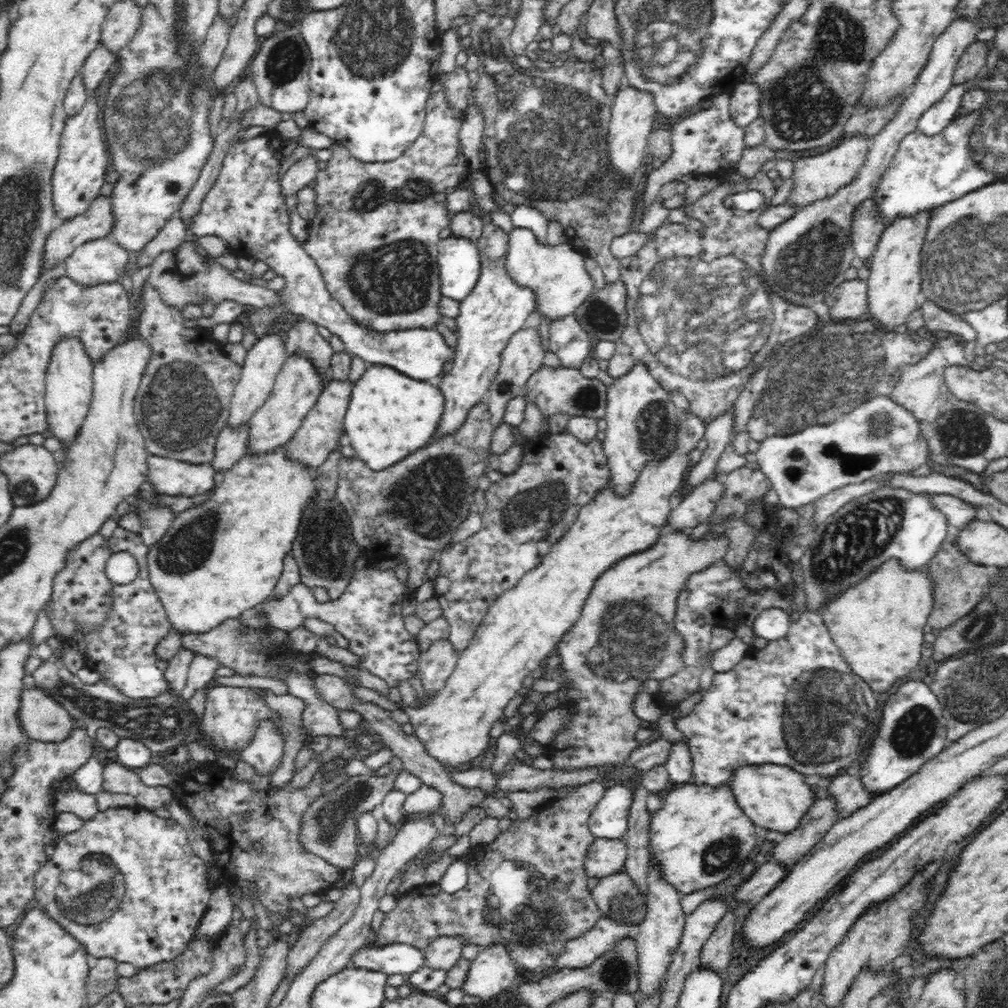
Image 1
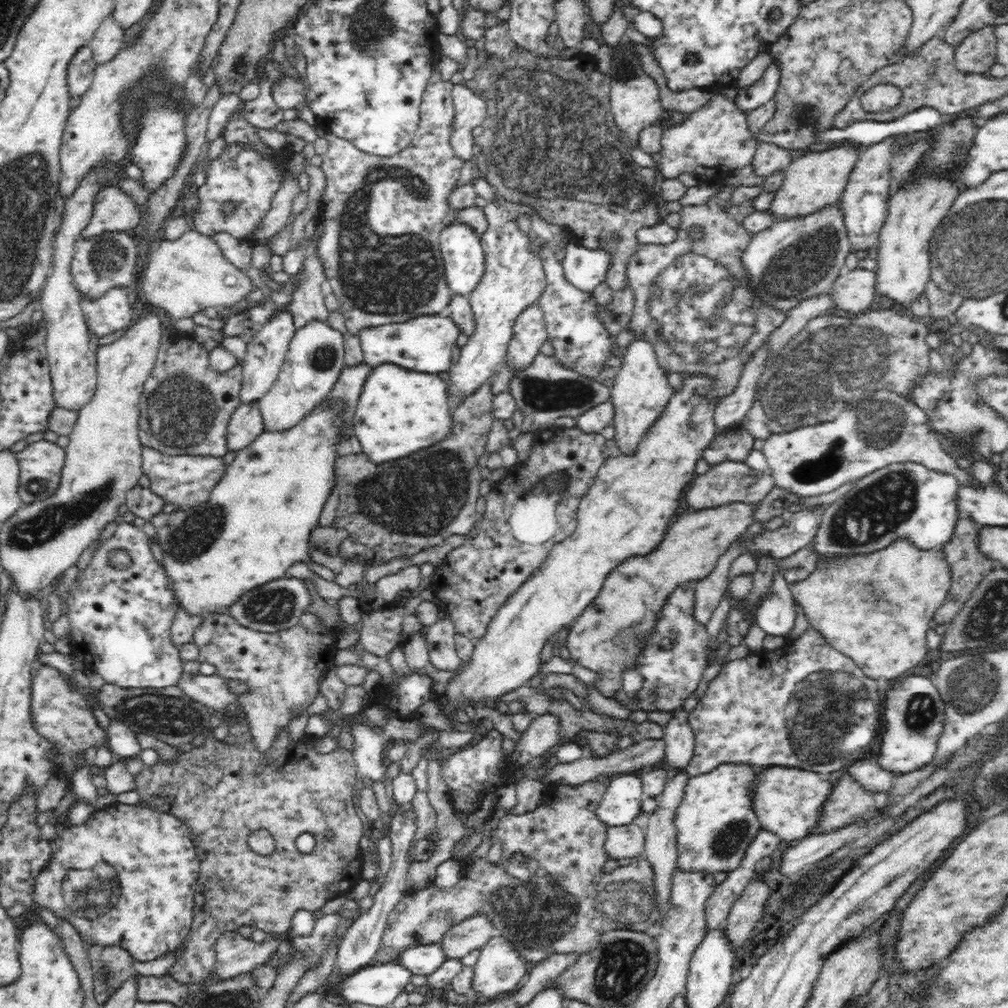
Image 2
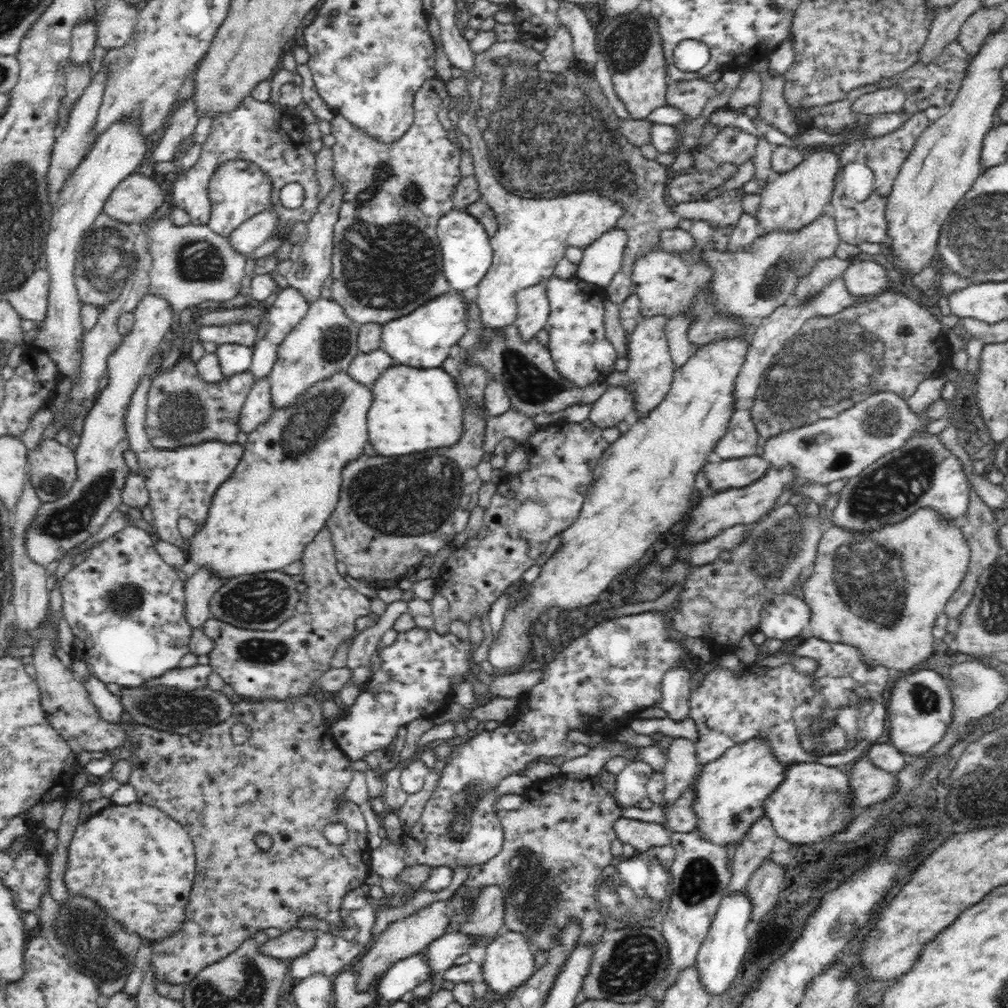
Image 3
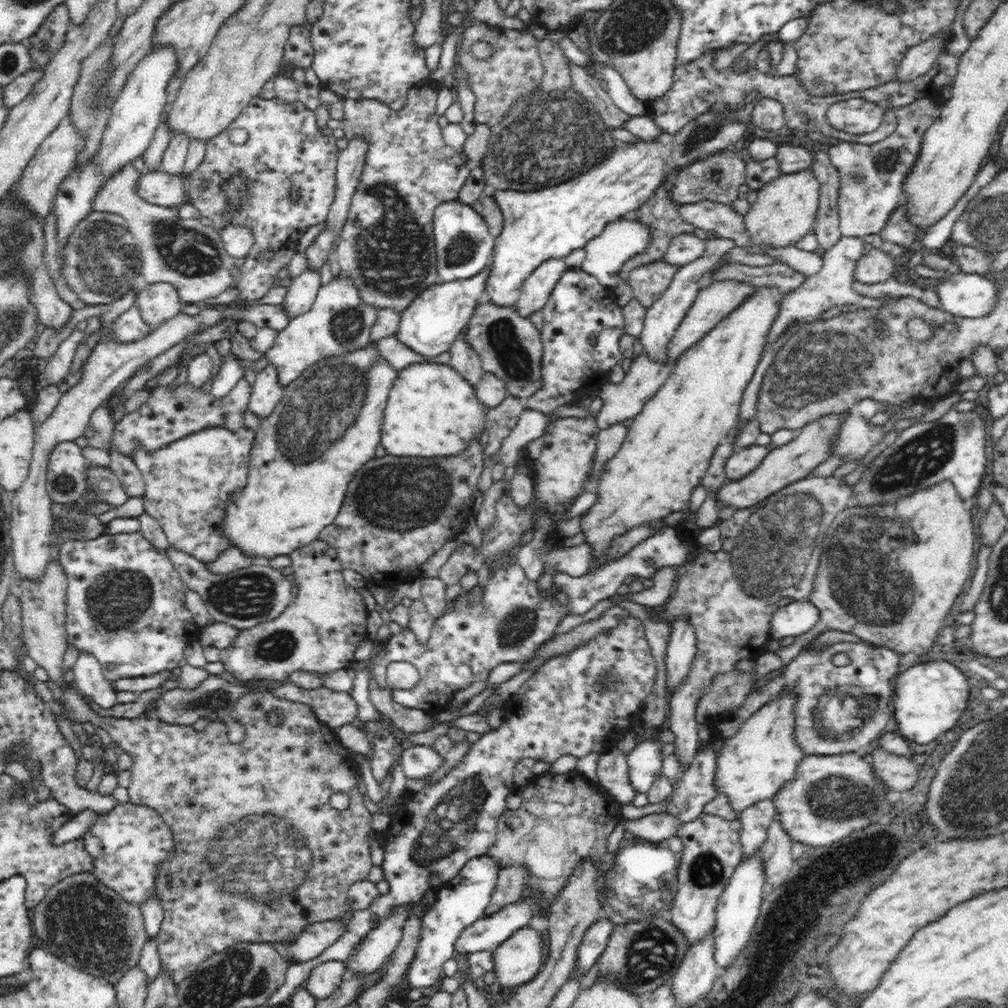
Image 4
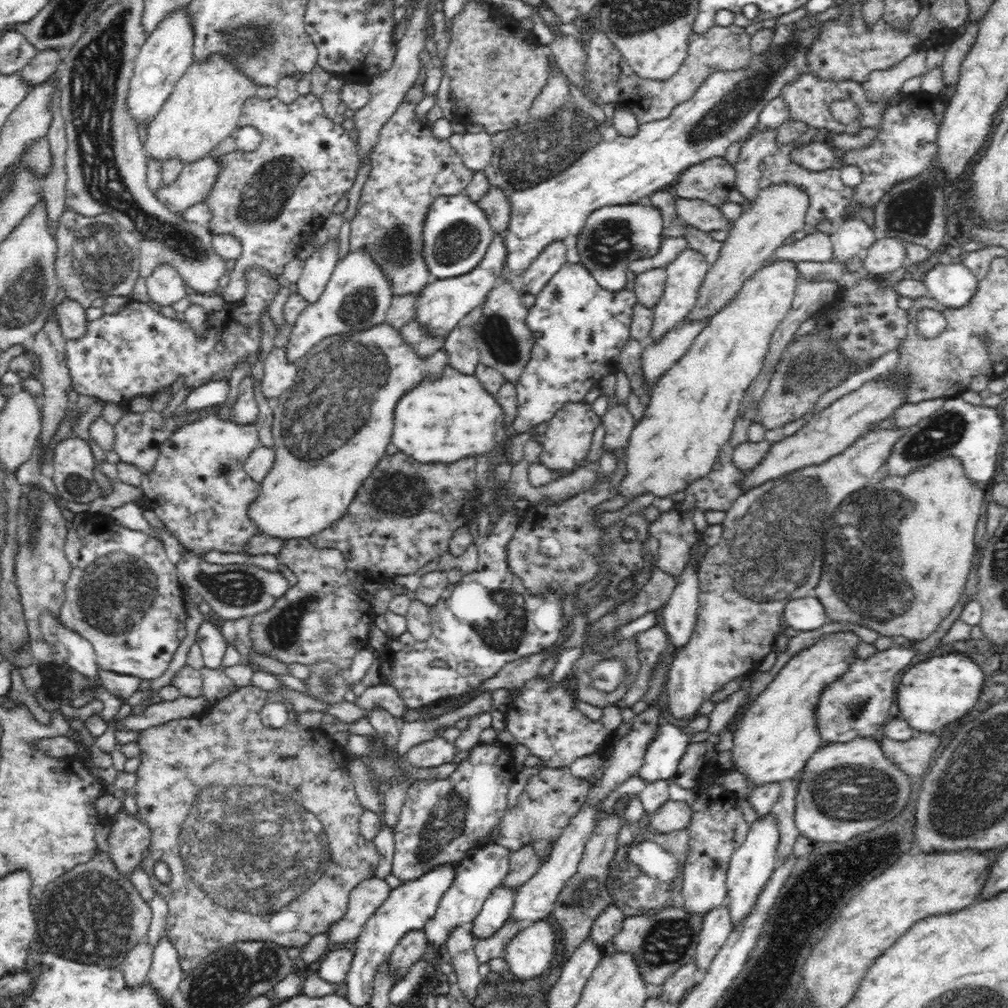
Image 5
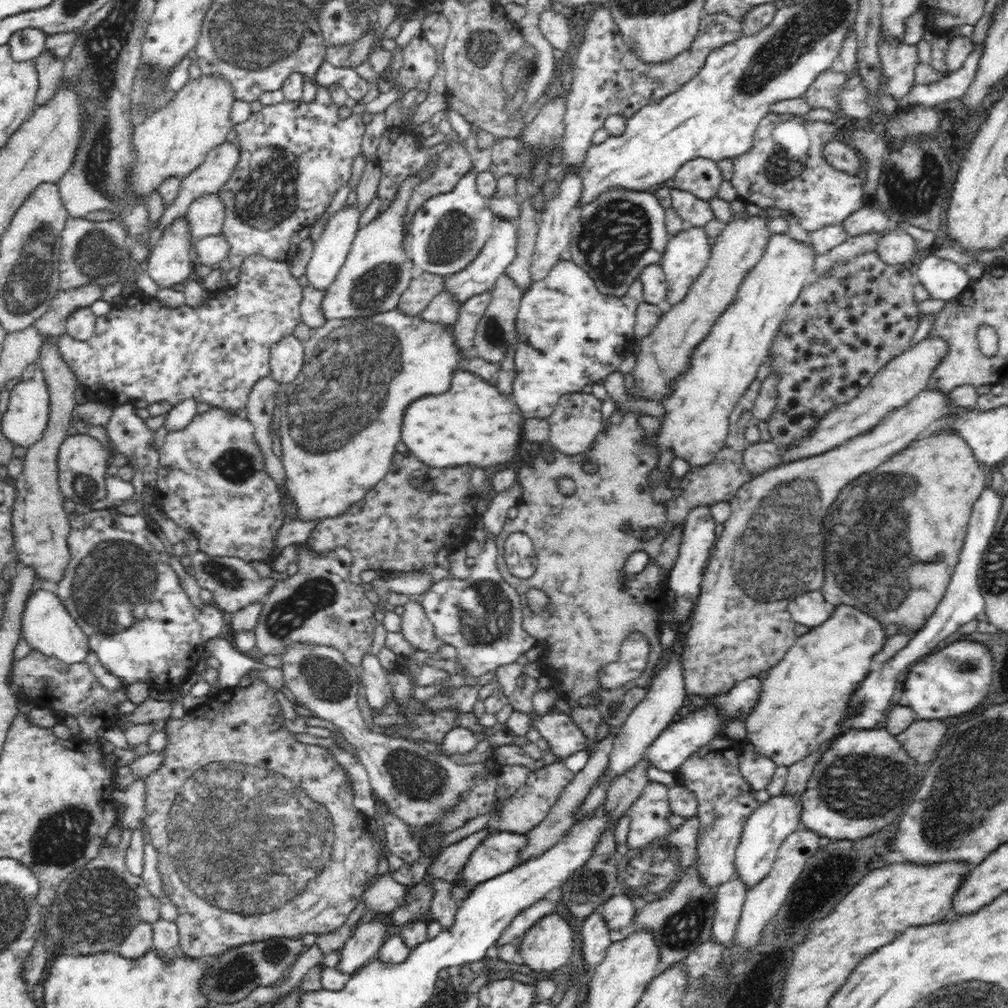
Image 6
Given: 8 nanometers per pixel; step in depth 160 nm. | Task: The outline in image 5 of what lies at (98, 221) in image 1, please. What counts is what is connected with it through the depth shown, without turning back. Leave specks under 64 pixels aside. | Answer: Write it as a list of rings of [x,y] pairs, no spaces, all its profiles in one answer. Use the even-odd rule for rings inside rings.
[[[205,157],[193,164],[184,165],[176,180],[172,180],[170,184],[158,184],[160,188],[154,194],[168,210],[181,214],[192,204],[206,198],[217,182],[218,174],[220,166],[216,164],[216,160]]]

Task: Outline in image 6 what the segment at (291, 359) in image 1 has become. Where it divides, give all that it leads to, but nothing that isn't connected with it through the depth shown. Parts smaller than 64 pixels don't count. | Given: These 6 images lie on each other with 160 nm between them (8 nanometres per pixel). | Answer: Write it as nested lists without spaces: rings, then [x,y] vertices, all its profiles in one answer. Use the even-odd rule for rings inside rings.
[[[414,177],[406,179],[390,208],[357,231],[344,264],[334,282],[325,290],[324,299],[320,305],[324,322],[342,318],[350,320],[369,317],[396,309],[401,295],[412,280],[413,261],[407,255],[402,242],[404,238],[402,218],[404,218],[406,204],[410,200],[414,184],[416,184]]]

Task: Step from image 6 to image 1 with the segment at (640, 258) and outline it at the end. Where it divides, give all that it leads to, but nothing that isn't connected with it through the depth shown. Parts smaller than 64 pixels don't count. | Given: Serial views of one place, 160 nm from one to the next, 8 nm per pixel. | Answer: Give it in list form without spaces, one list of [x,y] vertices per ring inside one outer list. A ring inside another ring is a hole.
[[[514,227],[508,235],[506,264],[510,264],[513,281],[534,288],[534,295],[538,296],[538,308],[535,313],[538,312],[548,324],[550,321],[574,314],[595,290],[595,284],[586,271],[585,257],[568,242],[559,245],[538,242],[530,229]]]

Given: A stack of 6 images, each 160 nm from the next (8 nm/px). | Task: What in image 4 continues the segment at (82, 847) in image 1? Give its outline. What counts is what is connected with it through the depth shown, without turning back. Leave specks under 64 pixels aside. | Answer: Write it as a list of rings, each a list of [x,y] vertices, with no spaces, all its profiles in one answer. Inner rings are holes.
[[[133,800],[126,803],[118,803],[108,814],[98,815],[95,822],[88,830],[82,833],[78,840],[84,841],[85,851],[93,857],[92,872],[97,881],[110,887],[114,893],[122,899],[141,906],[150,899],[158,899],[155,878],[157,868],[166,861],[175,848],[175,838],[169,827],[163,822],[163,818],[153,808],[134,804]]]

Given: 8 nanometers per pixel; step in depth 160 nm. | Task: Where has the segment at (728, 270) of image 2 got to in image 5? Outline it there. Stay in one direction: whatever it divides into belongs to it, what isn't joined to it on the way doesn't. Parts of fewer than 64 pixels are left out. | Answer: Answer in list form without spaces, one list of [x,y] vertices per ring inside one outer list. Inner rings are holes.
[[[665,268],[650,269],[635,275],[631,289],[637,297],[637,303],[652,309],[663,296],[666,275]]]

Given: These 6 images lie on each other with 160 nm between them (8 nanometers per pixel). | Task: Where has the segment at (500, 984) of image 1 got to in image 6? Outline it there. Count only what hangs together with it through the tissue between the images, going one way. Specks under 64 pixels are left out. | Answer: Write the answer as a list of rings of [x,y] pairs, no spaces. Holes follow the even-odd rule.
[[[558,914],[543,916],[516,942],[523,964],[536,973],[552,973],[574,952],[574,930]]]

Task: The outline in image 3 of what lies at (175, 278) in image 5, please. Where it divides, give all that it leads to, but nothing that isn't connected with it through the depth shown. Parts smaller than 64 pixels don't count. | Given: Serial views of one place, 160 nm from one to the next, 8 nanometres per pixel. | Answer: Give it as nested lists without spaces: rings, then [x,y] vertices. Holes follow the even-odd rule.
[[[146,294],[133,313],[132,328],[128,334],[122,335],[121,344],[108,356],[103,386],[85,415],[80,442],[73,450],[77,464],[73,488],[68,490],[66,497],[54,503],[43,503],[27,529],[24,538],[27,558],[43,568],[55,561],[60,562],[73,548],[98,534],[110,515],[122,504],[122,488],[132,473],[124,459],[124,453],[131,450],[125,425],[127,412],[138,382],[159,352],[160,342],[170,330],[173,317],[168,301],[152,294]]]

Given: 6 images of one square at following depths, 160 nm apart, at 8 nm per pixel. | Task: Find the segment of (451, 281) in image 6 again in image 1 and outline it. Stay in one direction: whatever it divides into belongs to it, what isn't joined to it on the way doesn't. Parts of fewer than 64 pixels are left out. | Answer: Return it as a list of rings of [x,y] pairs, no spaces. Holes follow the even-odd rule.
[[[266,130],[245,142],[234,141],[228,150],[214,186],[210,192],[206,193],[202,206],[190,224],[189,232],[195,237],[208,236],[208,234],[218,236],[226,242],[229,252],[237,258],[262,260],[268,265],[268,268],[275,271],[276,275],[285,278],[285,287],[282,292],[279,292],[280,304],[274,306],[274,310],[257,310],[253,314],[250,313],[250,318],[244,320],[248,328],[252,328],[258,338],[262,337],[264,332],[269,332],[267,329],[270,329],[272,322],[277,322],[280,316],[291,312],[294,315],[305,316],[306,319],[313,321],[318,326],[327,328],[332,335],[338,336],[345,351],[353,358],[362,358],[364,362],[370,362],[373,365],[392,367],[414,380],[428,381],[430,378],[443,375],[443,371],[447,369],[446,362],[453,360],[454,350],[444,341],[436,328],[402,329],[392,332],[370,330],[367,326],[352,319],[345,308],[331,297],[319,266],[304,250],[302,242],[290,233],[292,221],[288,217],[288,209],[281,193],[281,182],[278,175],[278,169],[283,158],[282,152],[288,141],[288,138],[284,138],[274,130]]]

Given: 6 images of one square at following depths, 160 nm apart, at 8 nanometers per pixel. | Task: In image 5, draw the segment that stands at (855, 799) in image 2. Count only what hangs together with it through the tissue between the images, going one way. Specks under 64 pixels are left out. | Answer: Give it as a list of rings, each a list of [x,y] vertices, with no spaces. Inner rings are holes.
[[[918,734],[906,742],[898,742],[882,737],[881,749],[903,773],[910,779],[918,778],[932,762],[932,754],[937,754],[940,740],[934,734]]]

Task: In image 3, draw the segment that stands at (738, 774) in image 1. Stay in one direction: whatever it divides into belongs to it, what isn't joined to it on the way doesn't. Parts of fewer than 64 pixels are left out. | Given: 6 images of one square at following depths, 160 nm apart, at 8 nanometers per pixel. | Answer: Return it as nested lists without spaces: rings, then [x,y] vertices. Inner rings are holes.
[[[818,762],[794,763],[785,767],[785,780],[765,800],[764,816],[772,821],[777,836],[789,844],[811,844],[836,835],[857,815],[852,804],[852,785],[836,767]]]

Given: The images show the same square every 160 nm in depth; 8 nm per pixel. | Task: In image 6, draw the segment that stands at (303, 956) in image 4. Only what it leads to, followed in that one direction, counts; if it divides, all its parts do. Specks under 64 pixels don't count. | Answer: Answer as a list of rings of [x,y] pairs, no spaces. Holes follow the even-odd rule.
[[[390,872],[374,878],[374,882],[366,884],[365,891],[360,896],[364,903],[364,914],[370,917],[377,917],[391,912],[404,902],[404,894],[408,887],[394,881]]]

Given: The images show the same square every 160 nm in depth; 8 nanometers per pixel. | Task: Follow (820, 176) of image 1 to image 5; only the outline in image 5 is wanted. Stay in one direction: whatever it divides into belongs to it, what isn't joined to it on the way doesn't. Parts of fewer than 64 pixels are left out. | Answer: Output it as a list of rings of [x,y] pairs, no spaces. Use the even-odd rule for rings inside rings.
[[[790,183],[774,184],[758,192],[752,206],[732,222],[719,257],[711,265],[699,288],[698,302],[684,317],[684,322],[701,322],[728,305],[741,286],[772,260],[774,250],[784,245],[784,241],[795,232],[803,230],[809,202],[807,192]]]

